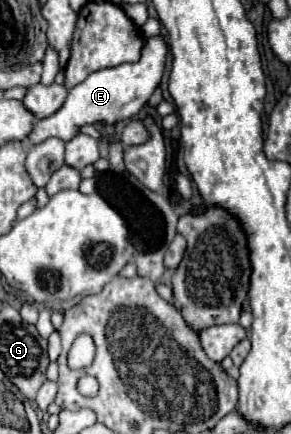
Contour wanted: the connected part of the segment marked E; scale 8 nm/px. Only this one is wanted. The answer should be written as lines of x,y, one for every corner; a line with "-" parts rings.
147,37
141,59
137,63
125,63
119,67
91,73
83,83
69,89
69,95
57,113
33,123
27,141
39,145
49,137
61,137
67,143
81,133
83,125
95,125
95,123
115,125
137,115
153,95
155,87
161,83
163,69
165,69
165,55
167,55
167,47
163,43
163,37

